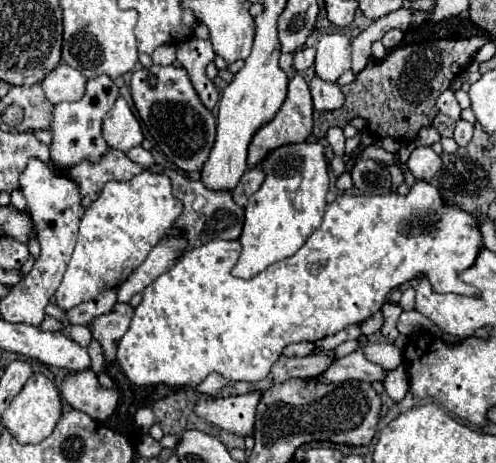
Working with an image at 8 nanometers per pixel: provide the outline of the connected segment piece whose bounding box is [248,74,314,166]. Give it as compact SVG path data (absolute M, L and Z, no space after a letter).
M296 74L288 84L288 96L286 96L282 108L278 110L278 114L270 122L260 126L258 132L254 134L254 138L250 142L250 150L248 150L248 166L258 166L262 162L262 156L266 156L266 152L280 148L282 144L294 144L294 142L308 140L312 134L312 112L314 112L314 106L312 106L312 96L310 96L308 84L302 78L302 74Z

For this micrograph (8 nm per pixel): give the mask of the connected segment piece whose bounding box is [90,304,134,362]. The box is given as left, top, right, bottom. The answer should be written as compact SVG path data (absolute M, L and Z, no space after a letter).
M116 304L110 314L98 316L92 324L92 338L96 338L106 354L106 362L112 362L116 356L116 342L124 336L132 320L132 306L130 304Z

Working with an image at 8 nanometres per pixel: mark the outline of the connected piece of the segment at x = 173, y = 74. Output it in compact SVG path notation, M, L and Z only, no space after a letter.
M174 66L142 68L132 74L130 88L134 106L160 150L184 172L200 170L214 146L216 118L198 100L198 94L192 88L186 70Z

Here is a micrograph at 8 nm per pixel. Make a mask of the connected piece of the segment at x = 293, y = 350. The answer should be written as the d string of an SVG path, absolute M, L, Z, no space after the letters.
M300 342L300 344L290 344L290 346L286 346L284 348L284 356L298 356L298 358L302 358L302 356L308 356L308 354L312 354L314 352L314 344L312 342Z

